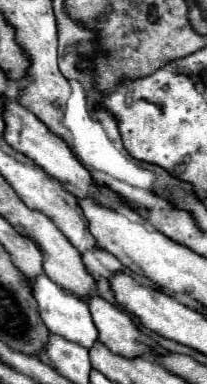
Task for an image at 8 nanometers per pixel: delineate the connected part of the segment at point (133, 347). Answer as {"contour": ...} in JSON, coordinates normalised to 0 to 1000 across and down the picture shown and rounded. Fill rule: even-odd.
{"contour":[[[478,768],[411,779],[449,826],[449,841],[478,862],[478,888],[517,898],[536,914],[594,930],[729,924],[710,914],[710,893],[681,888],[671,857],[643,846],[633,826],[594,815],[575,799],[517,789]]]}

